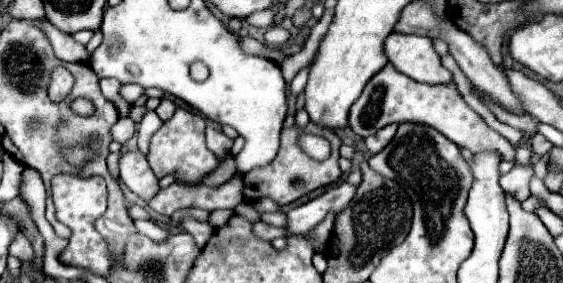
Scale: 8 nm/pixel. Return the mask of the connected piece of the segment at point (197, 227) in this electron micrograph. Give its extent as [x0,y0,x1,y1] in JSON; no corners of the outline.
[181,218,213,248]

